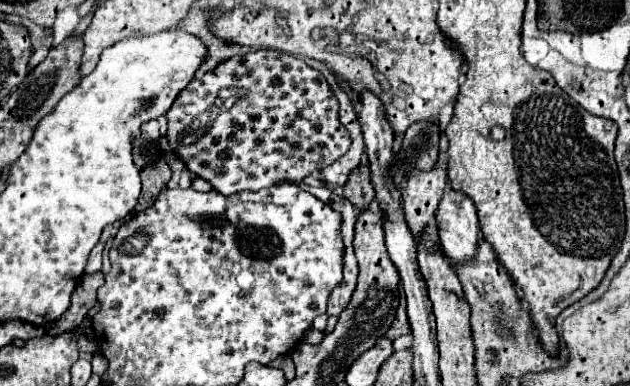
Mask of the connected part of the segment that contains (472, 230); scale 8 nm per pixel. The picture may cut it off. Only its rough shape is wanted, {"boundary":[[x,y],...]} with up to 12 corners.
{"boundary":[[450,189],[436,225],[450,261],[474,259],[480,229],[468,195]]}

